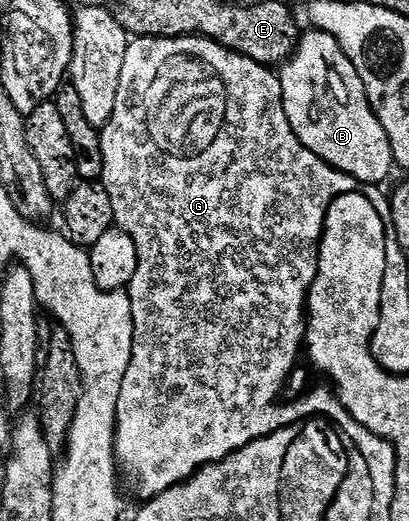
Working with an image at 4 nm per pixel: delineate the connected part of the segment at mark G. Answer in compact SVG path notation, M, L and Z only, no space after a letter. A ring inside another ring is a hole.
M184 36L184 37L135 37L130 42L125 51L125 64L121 66L121 87L117 87L117 104L113 107L113 115L109 119L109 123L104 125L101 130L101 151L103 152L103 176L101 183L109 191L109 199L113 199L113 211L115 212L115 225L122 229L123 232L128 233L135 241L137 247L137 275L133 275L129 286L131 294L131 310L133 311L133 351L129 359L129 367L125 371L125 379L121 379L121 395L117 399L117 419L115 420L115 459L118 468L131 481L136 481L139 484L139 493L143 499L150 499L161 495L165 491L169 491L175 485L181 485L184 481L188 481L196 473L197 470L205 468L206 465L217 463L221 459L225 459L229 455L233 455L241 447L245 447L249 443L253 443L257 439L267 437L271 433L278 434L279 424L289 413L288 406L281 403L275 405L275 400L283 393L283 384L287 381L287 376L295 369L295 364L299 361L299 353L304 352L305 338L307 336L307 319L308 314L305 312L307 308L307 294L310 290L311 284L315 282L315 276L319 273L319 241L323 238L323 228L325 227L325 219L327 218L329 208L333 203L340 198L342 194L357 194L361 192L367 198L368 202L372 204L372 208L376 208L377 223L383 228L390 228L392 223L391 203L390 198L383 193L380 186L364 185L362 186L359 181L353 179L352 176L345 175L343 172L337 171L333 166L326 165L317 155L313 155L313 151L309 151L297 139L297 135L293 131L293 127L289 127L289 119L285 115L285 107L283 106L283 96L281 95L281 83L278 76L268 66L259 65L247 57L243 57L239 53L232 53L225 46L219 45L213 40L208 40L203 36ZM143 57L151 57L151 66L148 69L143 69ZM173 61L179 65L179 69L173 69ZM155 77L173 77L171 83L181 83L181 91L177 91L175 101L177 103L185 103L189 95L199 95L197 91L201 89L201 93L207 91L207 83L209 87L221 87L223 91L223 115L221 115L221 123L219 129L213 137L153 137L151 127L149 127L149 87L151 83L155 83Z

